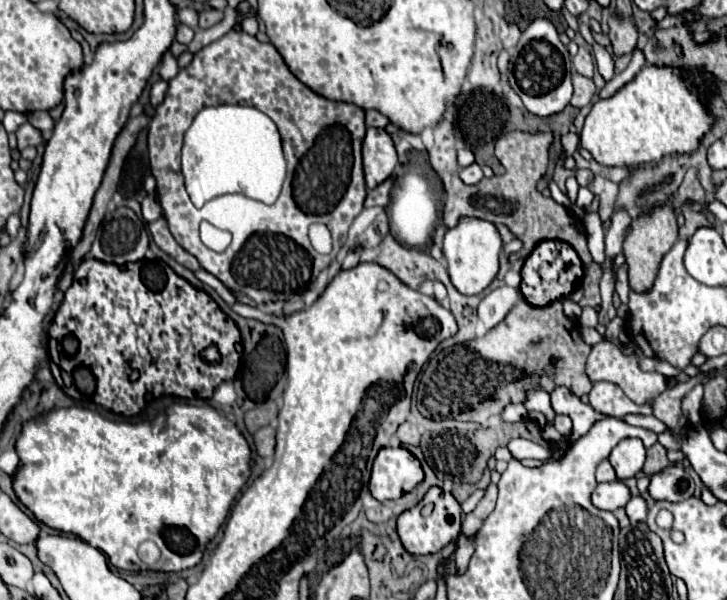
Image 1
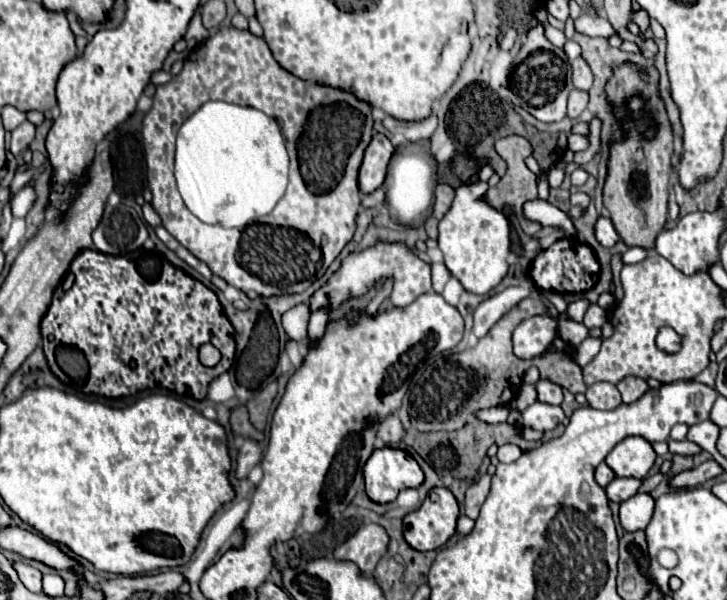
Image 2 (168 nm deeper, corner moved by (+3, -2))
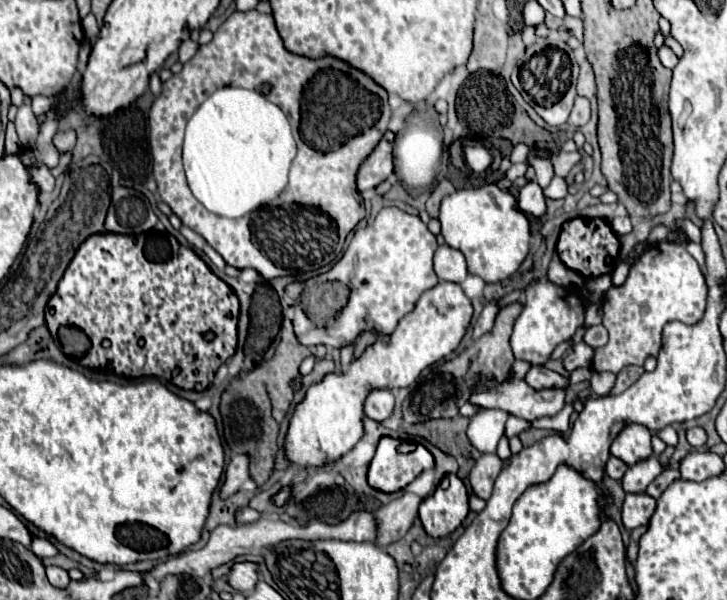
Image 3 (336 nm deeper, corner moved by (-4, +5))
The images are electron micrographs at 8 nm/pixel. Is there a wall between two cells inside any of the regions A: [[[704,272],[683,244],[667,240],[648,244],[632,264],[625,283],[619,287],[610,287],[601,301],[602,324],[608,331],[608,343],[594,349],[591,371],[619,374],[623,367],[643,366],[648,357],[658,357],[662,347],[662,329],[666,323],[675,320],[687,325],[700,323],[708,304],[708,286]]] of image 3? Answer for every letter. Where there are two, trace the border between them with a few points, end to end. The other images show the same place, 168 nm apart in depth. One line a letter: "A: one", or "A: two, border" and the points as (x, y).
A: one

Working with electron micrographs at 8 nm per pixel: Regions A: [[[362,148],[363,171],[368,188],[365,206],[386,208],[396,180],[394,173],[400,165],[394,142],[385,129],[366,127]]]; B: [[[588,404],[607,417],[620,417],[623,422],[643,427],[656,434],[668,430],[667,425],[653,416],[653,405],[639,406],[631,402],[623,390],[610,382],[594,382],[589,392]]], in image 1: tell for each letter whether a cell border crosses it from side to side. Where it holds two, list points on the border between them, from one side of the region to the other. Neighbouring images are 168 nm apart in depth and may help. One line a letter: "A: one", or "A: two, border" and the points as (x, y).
A: two, border (393, 175), (391, 174), (376, 186), (368, 189)
B: two, border (652, 415), (627, 413), (621, 418)

